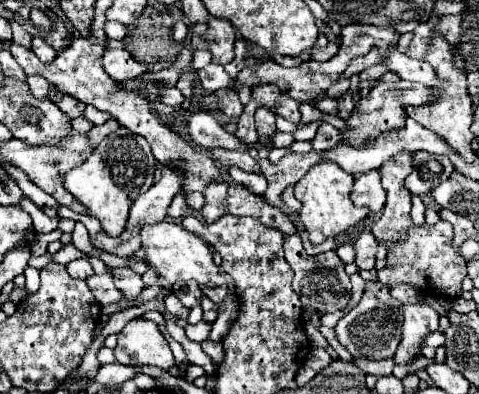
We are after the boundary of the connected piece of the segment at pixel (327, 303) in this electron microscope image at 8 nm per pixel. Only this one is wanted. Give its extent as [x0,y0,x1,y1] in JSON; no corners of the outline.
[284,235,350,313]

